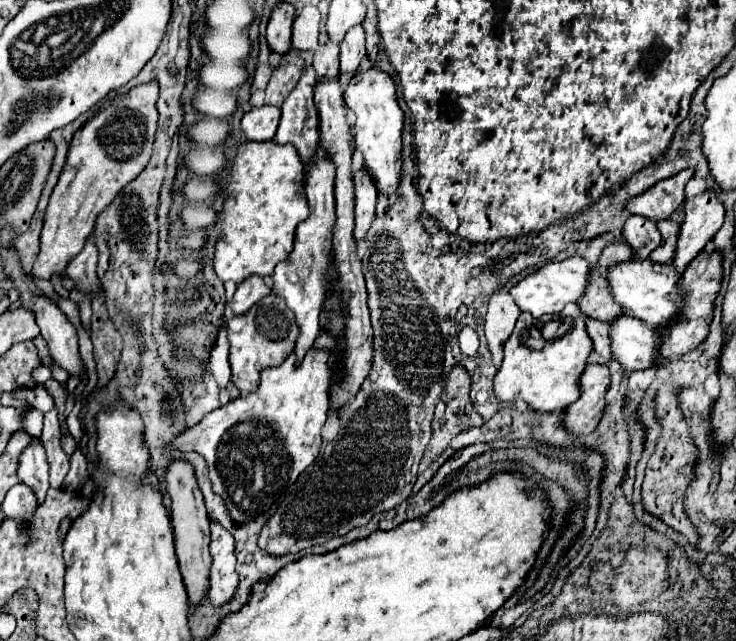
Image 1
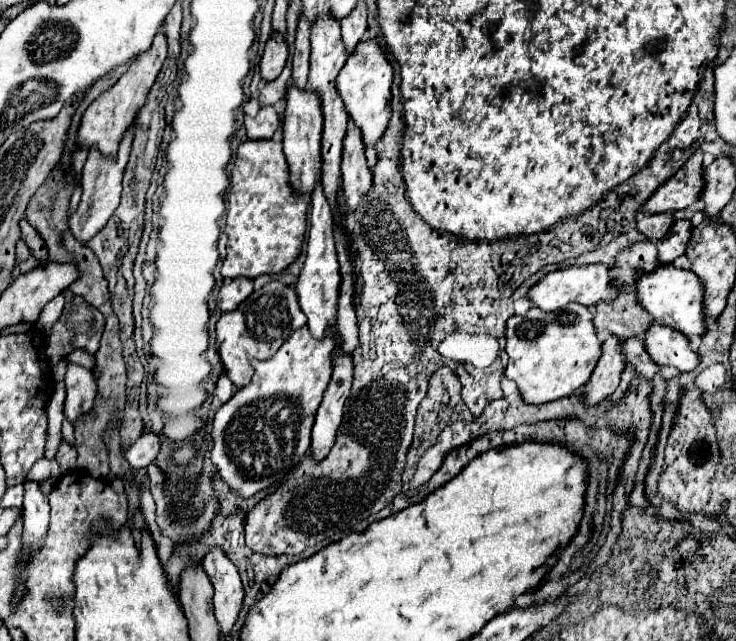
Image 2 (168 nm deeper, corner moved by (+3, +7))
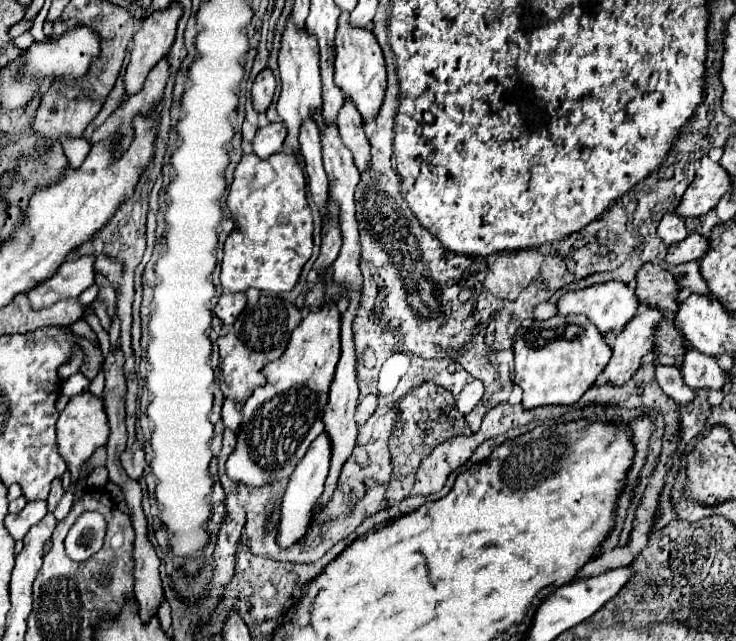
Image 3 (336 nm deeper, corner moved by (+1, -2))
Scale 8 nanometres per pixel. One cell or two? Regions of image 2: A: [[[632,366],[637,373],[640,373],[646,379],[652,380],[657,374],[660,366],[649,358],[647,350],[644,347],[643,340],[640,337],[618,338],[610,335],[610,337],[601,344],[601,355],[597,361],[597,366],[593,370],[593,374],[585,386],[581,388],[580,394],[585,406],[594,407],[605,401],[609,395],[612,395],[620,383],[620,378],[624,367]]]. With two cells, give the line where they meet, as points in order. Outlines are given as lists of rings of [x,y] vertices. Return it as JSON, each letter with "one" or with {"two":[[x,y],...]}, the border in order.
{"A":{"two":[[620,338],[619,349],[623,353],[623,362],[626,365]]}}

